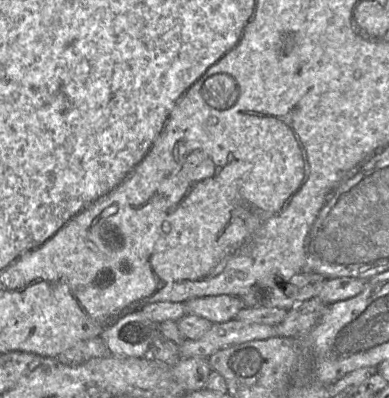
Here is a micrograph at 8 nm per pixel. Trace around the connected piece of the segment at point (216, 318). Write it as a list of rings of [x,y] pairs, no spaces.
[[[232,295],[193,298],[183,304],[187,313],[205,318],[214,324],[234,319],[244,307],[242,300]]]

